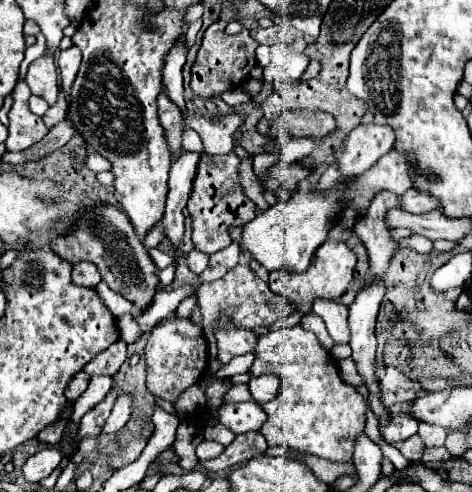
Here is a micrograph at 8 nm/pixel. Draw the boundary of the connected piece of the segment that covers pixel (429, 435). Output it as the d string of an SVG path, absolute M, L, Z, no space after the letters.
M421 423L418 430L427 450L435 450L435 448L443 448L446 440L446 429L436 425Z

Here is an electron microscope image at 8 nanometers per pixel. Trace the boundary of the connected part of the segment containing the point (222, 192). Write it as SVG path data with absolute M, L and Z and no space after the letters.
M225 154L225 156L201 156L199 168L197 168L197 178L193 182L193 192L187 204L187 210L193 220L193 246L199 252L213 254L221 248L227 248L233 240L229 236L229 230L233 226L243 226L249 220L255 218L255 204L241 192L239 178L237 178L237 166L239 158L235 154Z

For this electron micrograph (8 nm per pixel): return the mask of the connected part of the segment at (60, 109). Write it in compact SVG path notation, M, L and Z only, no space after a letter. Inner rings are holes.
M59 90L57 102L55 102L53 106L49 106L49 110L43 114L45 126L47 126L47 128L53 128L57 122L65 120L65 116L67 116L67 98L65 98L65 92Z

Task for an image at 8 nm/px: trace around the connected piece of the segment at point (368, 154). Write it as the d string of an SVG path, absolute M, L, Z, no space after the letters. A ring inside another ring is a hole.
M361 124L349 132L343 152L335 152L339 170L351 178L371 168L395 144L395 132L383 124Z

